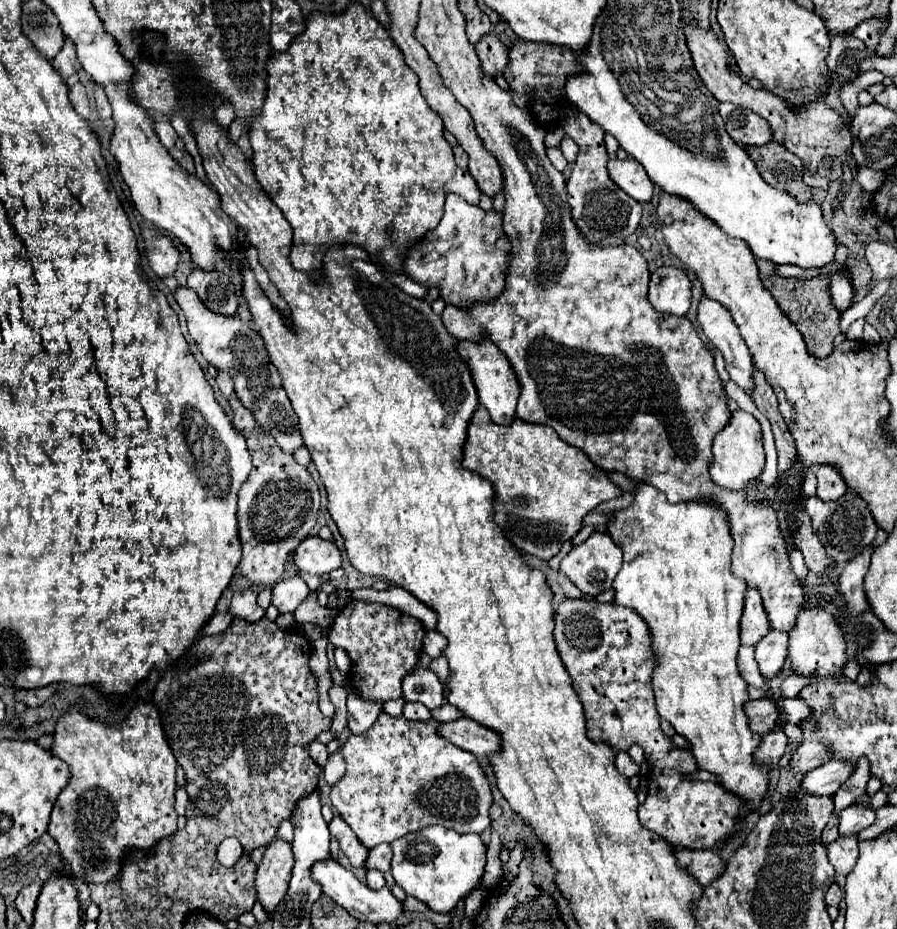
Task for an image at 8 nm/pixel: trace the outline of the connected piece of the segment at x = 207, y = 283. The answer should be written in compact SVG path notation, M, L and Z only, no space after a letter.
M193 269L193 273L187 279L187 285L197 291L203 305L211 309L213 313L227 315L227 317L235 315L239 301L237 301L235 287L229 275L217 273L217 271L201 273L199 269Z

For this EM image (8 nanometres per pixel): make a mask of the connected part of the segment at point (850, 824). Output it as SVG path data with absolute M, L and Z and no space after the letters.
M853 803L847 809L843 809L839 813L839 833L841 835L851 835L851 833L859 833L861 829L869 827L875 821L875 809Z

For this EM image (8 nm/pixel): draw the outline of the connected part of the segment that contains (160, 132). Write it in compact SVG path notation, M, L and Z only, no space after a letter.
M155 119L155 123L153 123L153 129L155 129L155 133L157 133L159 141L161 141L161 143L163 143L167 149L171 149L171 147L175 145L177 133L175 133L175 129L171 127L169 119Z

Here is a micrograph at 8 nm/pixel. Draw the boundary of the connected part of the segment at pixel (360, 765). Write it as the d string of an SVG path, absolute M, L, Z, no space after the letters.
M381 713L369 731L351 735L341 747L347 761L347 773L331 787L331 805L365 847L371 849L379 843L391 843L407 833L425 829L427 825L443 825L457 833L483 833L491 827L489 807L493 797L477 757L439 737L437 727L439 723L433 719L409 721L405 717Z

